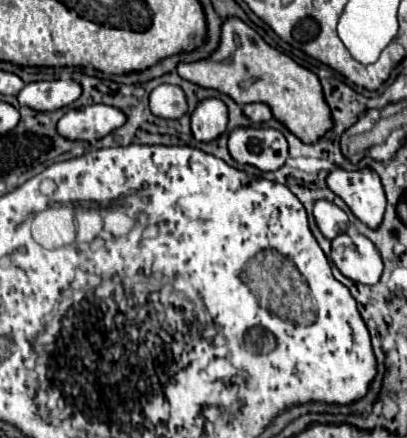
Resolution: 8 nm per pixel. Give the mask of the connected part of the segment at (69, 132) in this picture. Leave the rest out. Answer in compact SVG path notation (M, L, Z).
M98 103L82 109L70 109L58 121L58 133L64 135L66 139L94 141L106 137L124 123L126 123L126 115L118 107Z

